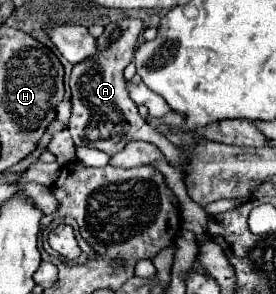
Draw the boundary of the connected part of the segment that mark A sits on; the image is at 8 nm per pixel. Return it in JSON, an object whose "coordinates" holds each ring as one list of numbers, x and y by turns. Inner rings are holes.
{"coordinates":[[124,18,124,20,108,24,104,28,104,34,98,38,102,52,94,58,88,58,88,60,74,66,72,76,70,76,72,116,70,116,68,130,70,130,76,146,96,148,96,150,102,150,110,156,120,152,130,140,152,142,166,157,168,164,182,172,182,164,186,162,182,148,172,144,156,128,152,128,138,114,134,100,126,94,126,80,124,80,122,72,134,56,136,42,138,42,138,36,142,30,144,30,144,22,140,18],[174,146,176,146,176,150,174,150]]}

